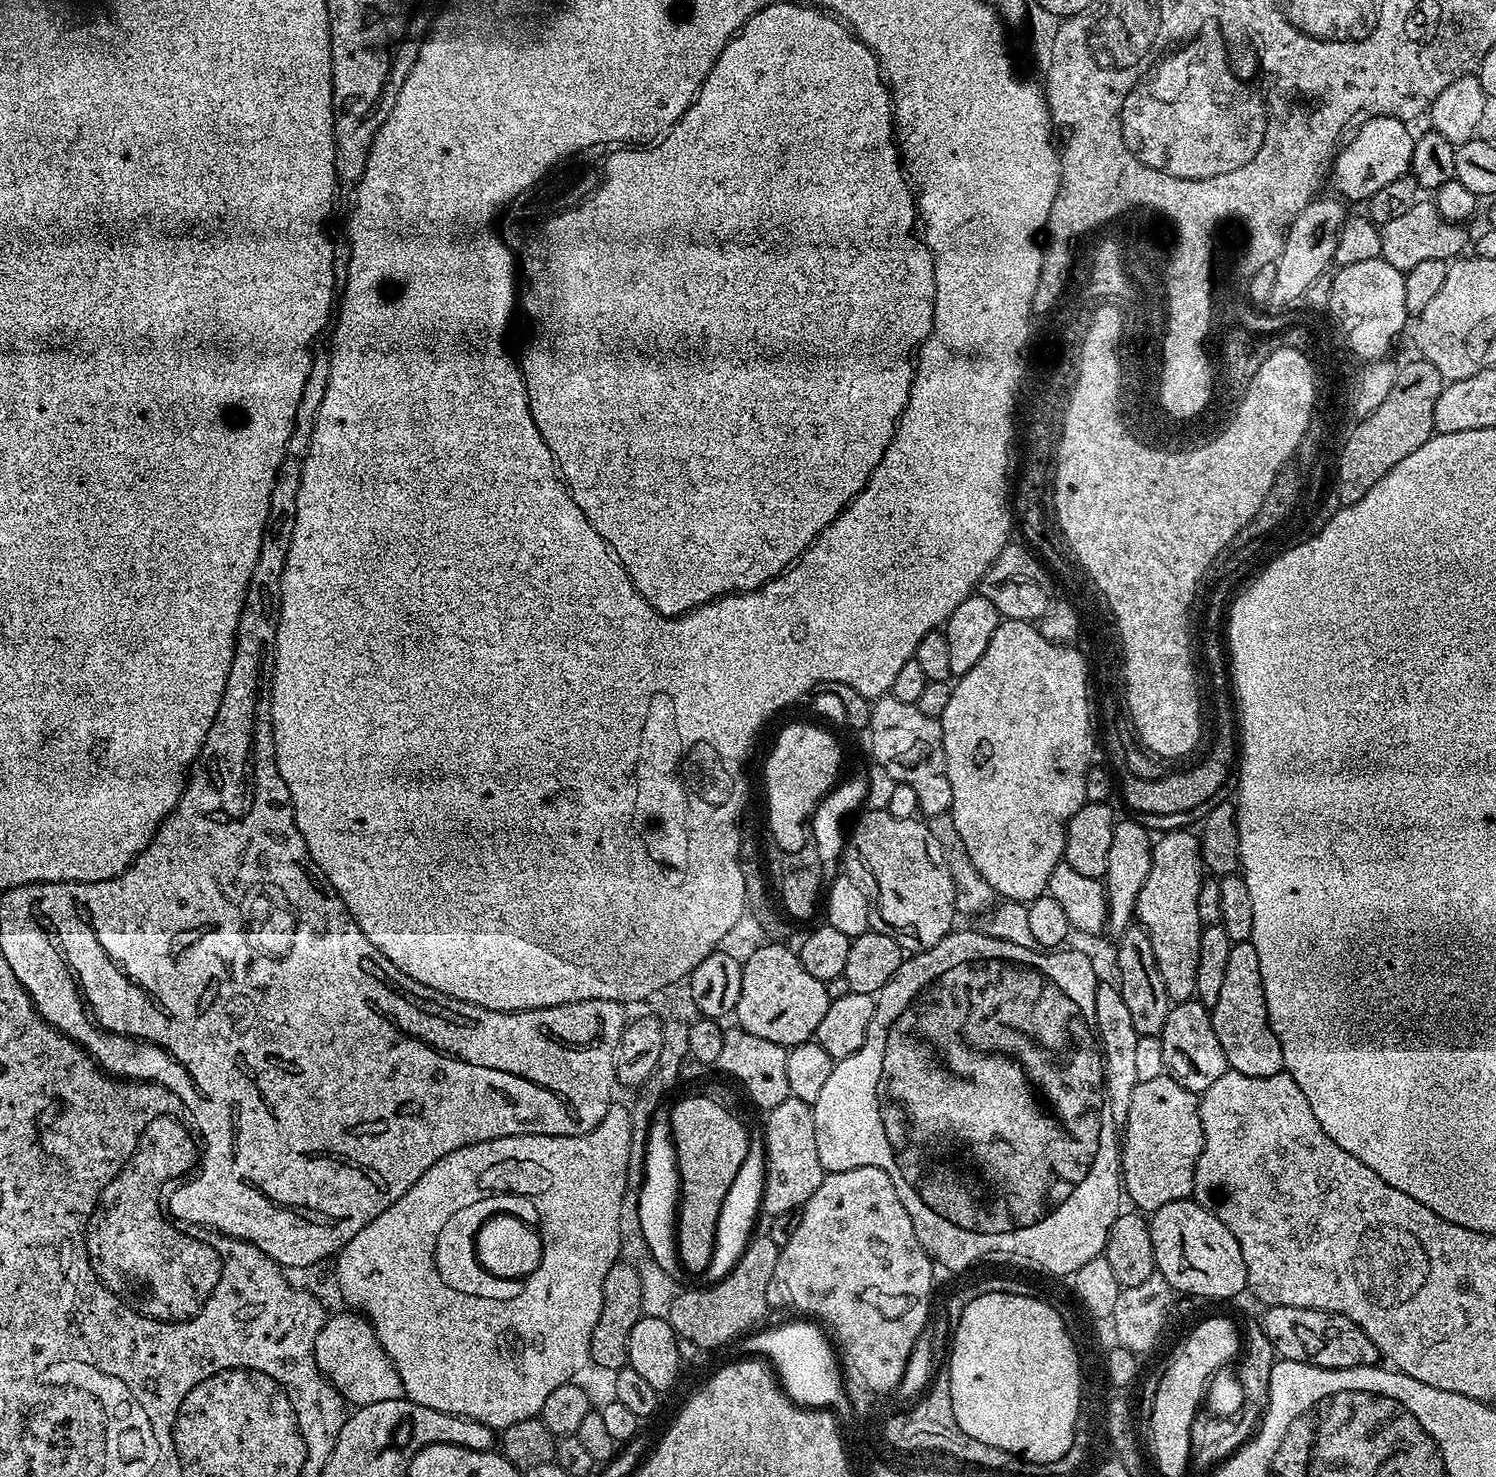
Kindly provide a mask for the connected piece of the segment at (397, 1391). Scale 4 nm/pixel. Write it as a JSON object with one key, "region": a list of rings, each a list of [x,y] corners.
{"region":[[[352,1310],[343,1311],[325,1319],[314,1342],[316,1365],[324,1379],[329,1380],[352,1406],[405,1399],[402,1378],[398,1378],[394,1362],[390,1362],[386,1350],[378,1342],[367,1316]]]}

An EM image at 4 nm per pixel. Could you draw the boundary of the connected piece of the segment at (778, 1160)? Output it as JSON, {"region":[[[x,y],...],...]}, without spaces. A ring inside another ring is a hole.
{"region":[[[792,1095],[767,1109],[762,1124],[765,1156],[765,1186],[763,1211],[769,1217],[803,1208],[804,1203],[822,1186],[826,1175],[822,1162],[818,1162],[818,1142],[814,1139],[812,1105]]]}

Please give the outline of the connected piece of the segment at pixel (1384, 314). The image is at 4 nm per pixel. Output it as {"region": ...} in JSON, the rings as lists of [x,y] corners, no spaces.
{"region":[[[1383,258],[1337,267],[1328,308],[1340,323],[1339,331],[1352,337],[1355,354],[1361,352],[1364,358],[1385,359],[1391,353],[1388,351],[1392,348],[1392,339],[1403,330],[1404,323],[1410,320],[1406,310],[1404,273],[1390,266],[1390,262]]]}

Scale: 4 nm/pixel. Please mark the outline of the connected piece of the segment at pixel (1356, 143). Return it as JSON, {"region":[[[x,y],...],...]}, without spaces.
{"region":[[[1370,116],[1363,123],[1356,137],[1337,151],[1330,168],[1332,188],[1337,192],[1333,193],[1345,201],[1367,202],[1382,186],[1394,182],[1394,178],[1409,175],[1412,166],[1414,136],[1405,121],[1396,116]]]}

